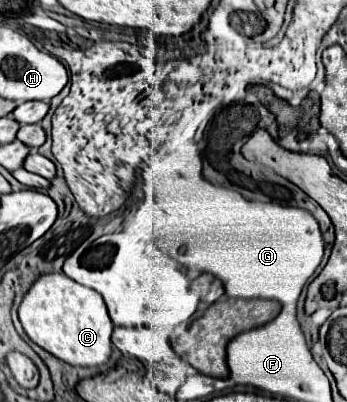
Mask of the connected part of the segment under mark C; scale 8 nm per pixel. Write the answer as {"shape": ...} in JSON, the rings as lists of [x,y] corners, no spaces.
{"shape":[[[46,273],[38,277],[24,295],[18,317],[26,335],[56,359],[78,367],[96,367],[110,359],[110,335],[114,325],[108,317],[102,295],[68,279],[64,273]]]}

